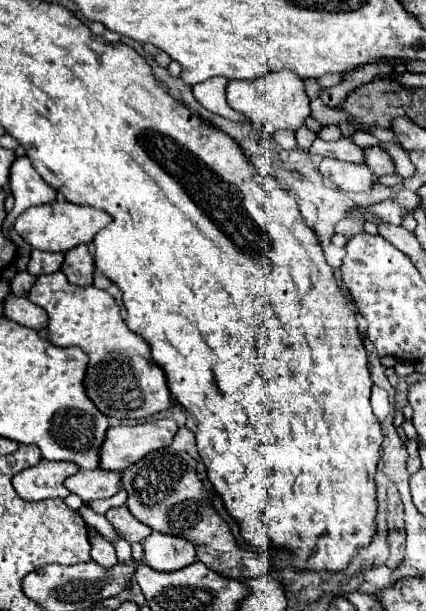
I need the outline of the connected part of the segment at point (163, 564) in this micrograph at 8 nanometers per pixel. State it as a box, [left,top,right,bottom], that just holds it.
[144,532,196,572]

